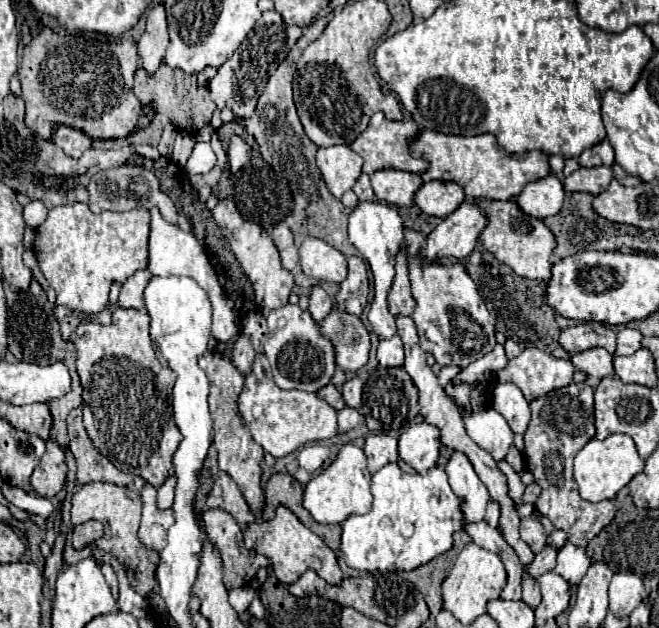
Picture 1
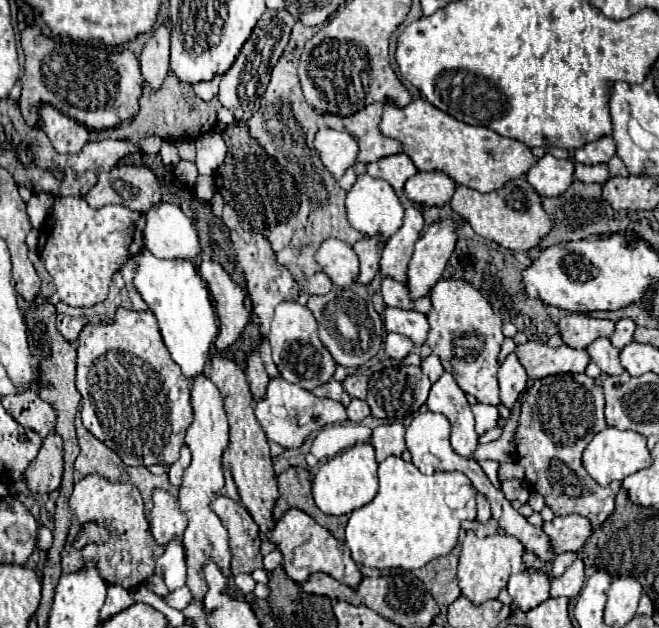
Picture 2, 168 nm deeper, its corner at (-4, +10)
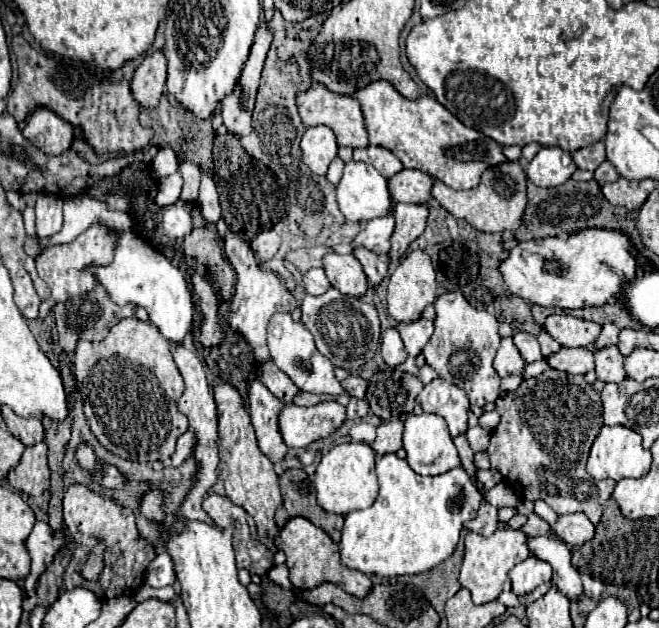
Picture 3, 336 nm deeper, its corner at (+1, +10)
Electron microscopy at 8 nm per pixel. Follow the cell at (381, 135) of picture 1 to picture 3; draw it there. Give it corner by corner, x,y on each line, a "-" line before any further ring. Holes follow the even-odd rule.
313,81
307,91
297,95
297,109
299,109
299,117
301,117
305,127
315,127
315,125
331,127
335,137
337,137
337,143
341,147
355,149
355,147
367,147
369,145
361,105
357,99
341,97
339,93
329,93
329,89
325,89
325,85
317,85

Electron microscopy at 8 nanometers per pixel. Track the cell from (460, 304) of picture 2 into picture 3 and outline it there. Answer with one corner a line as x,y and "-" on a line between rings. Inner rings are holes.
445,293
435,301
435,333
429,339
427,347
423,349
423,355
427,359
427,365
431,365
437,375
459,389
463,389
471,401
471,405
485,407
493,403
501,389
501,377
493,369
493,359
499,349
499,323
493,315
487,311
473,309
461,293

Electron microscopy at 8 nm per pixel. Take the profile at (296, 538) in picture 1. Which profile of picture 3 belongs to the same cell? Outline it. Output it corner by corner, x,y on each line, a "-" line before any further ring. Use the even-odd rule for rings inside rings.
293,517
279,533
277,537
277,547
287,555
287,567
289,567
289,577
291,583
305,591
305,589
313,589
321,583
335,583
341,589
345,589
347,593
355,595
355,597
365,597
371,589
371,579
363,573
357,573
353,569
347,569
341,565
339,561
339,549
337,545
331,541
331,537
315,527
309,519
305,517

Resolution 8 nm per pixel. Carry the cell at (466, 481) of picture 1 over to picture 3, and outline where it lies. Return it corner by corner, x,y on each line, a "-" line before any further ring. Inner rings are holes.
437,377
423,387
417,399
425,413
441,415
447,421
451,437
457,437
459,433
467,431
469,399
465,397
463,389

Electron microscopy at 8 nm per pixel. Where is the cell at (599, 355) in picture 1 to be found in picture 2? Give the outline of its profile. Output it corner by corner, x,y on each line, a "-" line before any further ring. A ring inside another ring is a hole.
600,337
598,341
592,341
588,347
586,347
590,359
608,375
620,375
624,371
624,367
620,365
620,351
610,343
610,339
604,339

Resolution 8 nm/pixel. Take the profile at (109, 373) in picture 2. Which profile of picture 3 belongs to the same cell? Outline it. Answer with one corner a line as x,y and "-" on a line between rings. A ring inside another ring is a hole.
137,317
121,319
103,341
79,341
73,355
73,365
77,389
83,395
85,417
95,439
107,451
137,463
165,461
173,455
175,441
189,429
187,417
177,409
177,401
183,395
183,377
169,351
169,341
165,341
153,323
143,323

